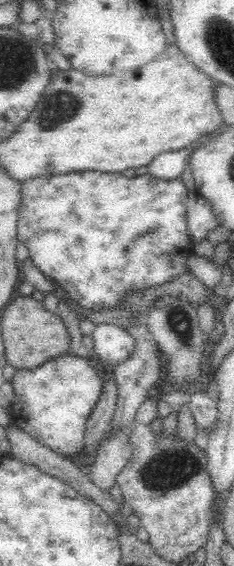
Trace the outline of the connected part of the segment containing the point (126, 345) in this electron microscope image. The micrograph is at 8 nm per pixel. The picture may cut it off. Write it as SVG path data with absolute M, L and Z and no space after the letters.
M100 323L93 330L93 360L103 368L111 369L119 362L128 360L135 349L135 340L118 323Z

